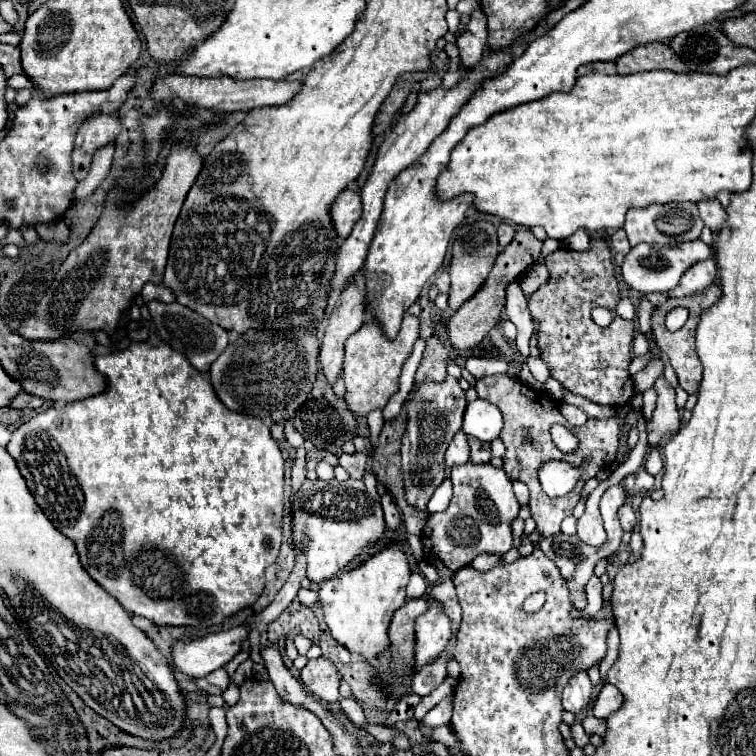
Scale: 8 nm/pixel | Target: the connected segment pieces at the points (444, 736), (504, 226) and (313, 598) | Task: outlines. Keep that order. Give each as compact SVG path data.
M449 725L429 729L429 739L437 739L437 741L441 741L445 747L449 747L449 749L455 747L455 739L453 739L453 733L451 733Z
M501 223L501 225L497 227L497 235L499 235L499 245L505 247L505 245L511 243L511 239L513 239L513 235L515 235L515 227L509 225L509 223Z
M299 589L297 599L299 599L301 603L305 603L307 607L315 607L315 605L319 603L319 595L317 595L315 589Z

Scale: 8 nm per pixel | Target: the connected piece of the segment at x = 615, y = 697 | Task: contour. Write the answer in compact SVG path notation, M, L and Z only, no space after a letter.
M605 683L597 701L595 701L595 707L593 707L593 715L599 717L599 719L605 719L609 717L611 713L619 711L623 705L623 695L619 693L619 689L611 683Z

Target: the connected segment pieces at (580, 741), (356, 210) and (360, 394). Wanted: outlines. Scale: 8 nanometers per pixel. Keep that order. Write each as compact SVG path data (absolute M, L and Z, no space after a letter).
M575 722L573 725L570 725L572 739L575 742L577 747L583 748L589 743L590 737L584 731L582 724L577 724Z
M345 189L333 203L333 223L341 239L349 237L349 231L355 227L361 217L361 195L359 191Z
M411 313L403 315L401 329L395 339L389 339L377 319L367 321L357 333L353 333L345 343L345 361L343 361L343 379L345 379L345 399L349 409L355 415L365 417L373 409L383 409L389 397L399 389L401 367L413 351L415 341L419 339L419 319Z

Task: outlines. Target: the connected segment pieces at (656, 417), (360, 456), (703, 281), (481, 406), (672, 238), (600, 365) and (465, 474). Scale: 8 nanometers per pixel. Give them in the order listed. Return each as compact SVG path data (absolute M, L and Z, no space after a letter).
M663 377L655 381L655 389L659 393L657 407L653 411L653 417L645 425L649 447L657 447L663 439L677 433L679 423L681 423L679 409L675 405L675 389Z
M363 451L363 453L353 453L353 455L341 455L339 457L339 465L351 475L351 479L361 479L363 473L365 473L365 467L367 467L367 459L369 459L369 453Z
M713 259L695 263L693 267L689 267L689 271L685 271L679 285L673 291L669 291L669 297L685 297L697 291L705 291L705 287L709 287L715 281L715 277L717 277L717 267Z
M475 399L473 403L467 405L463 419L465 435L477 437L479 441L493 441L499 437L501 427L503 427L501 411L487 399Z
M665 203L665 205L649 205L645 209L631 209L627 213L627 221L623 225L631 247L639 243L657 243L657 245L679 245L683 241L695 241L701 235L703 221L699 217L695 203Z
M595 237L591 241L591 249L585 253L557 249L551 257L547 257L545 265L551 279L529 297L529 309L539 321L537 347L541 359L549 365L551 377L555 377L571 393L597 405L629 405L635 395L629 375L635 323L615 317L611 325L603 329L591 319L591 309L607 307L609 311L615 311L617 303L621 301L607 241Z
M465 463L461 467L451 469L453 481L453 499L445 513L429 515L429 521L423 529L423 547L425 561L435 565L441 573L441 581L431 587L431 597L441 601L447 615L453 621L453 629L461 623L461 607L459 607L455 585L451 581L453 573L473 561L479 553L507 553L513 547L511 521L519 513L519 503L511 489L511 479L503 469L493 467L491 463Z

